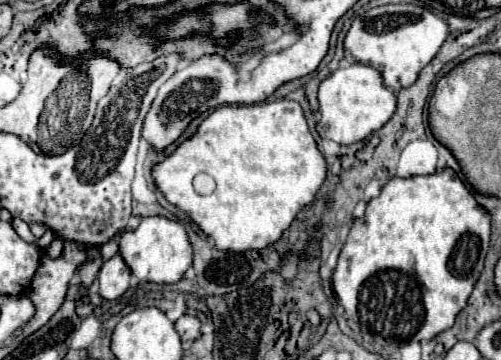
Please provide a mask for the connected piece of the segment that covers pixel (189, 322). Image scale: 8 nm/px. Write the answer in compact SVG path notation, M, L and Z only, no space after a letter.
M182 316L176 322L176 332L180 334L180 338L184 342L190 342L190 340L200 338L200 326L202 326L202 322L196 316Z

